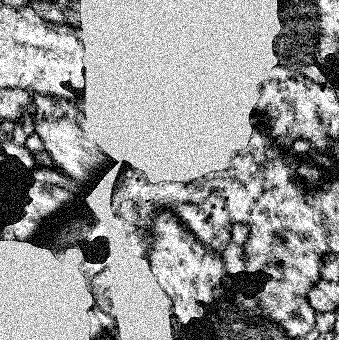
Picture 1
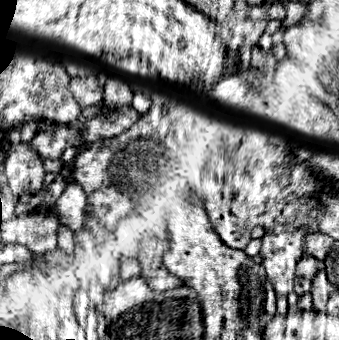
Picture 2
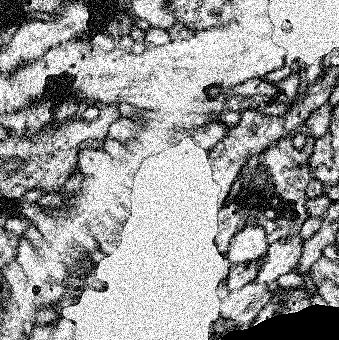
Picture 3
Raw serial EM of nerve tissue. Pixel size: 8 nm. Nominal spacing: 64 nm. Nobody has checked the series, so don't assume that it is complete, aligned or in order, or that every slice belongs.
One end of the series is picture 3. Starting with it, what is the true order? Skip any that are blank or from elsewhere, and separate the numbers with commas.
3, 2, 1

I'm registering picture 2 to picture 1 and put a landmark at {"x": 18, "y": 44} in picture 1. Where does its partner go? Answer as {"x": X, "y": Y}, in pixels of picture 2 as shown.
{"x": 93, "y": 1}

